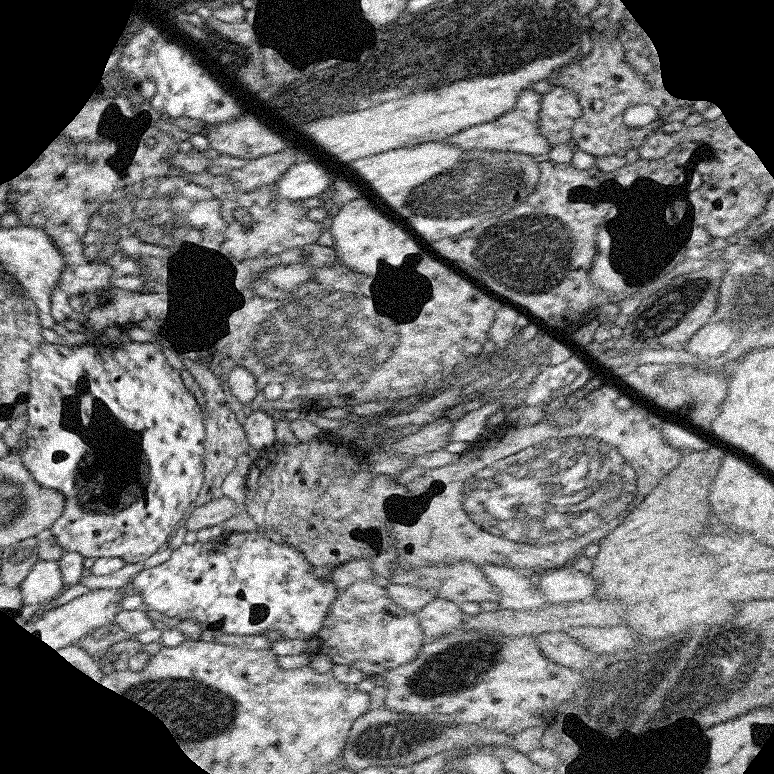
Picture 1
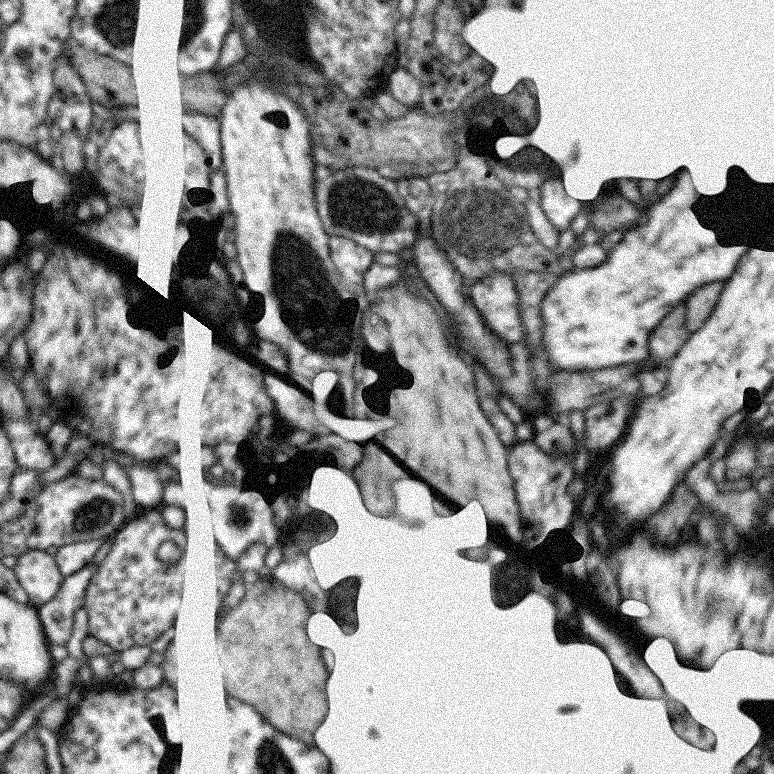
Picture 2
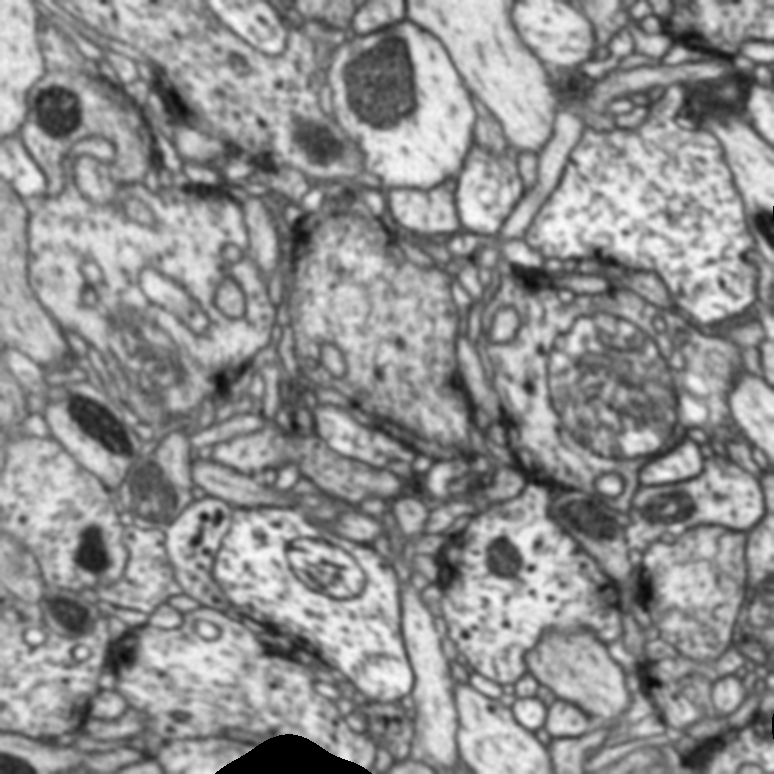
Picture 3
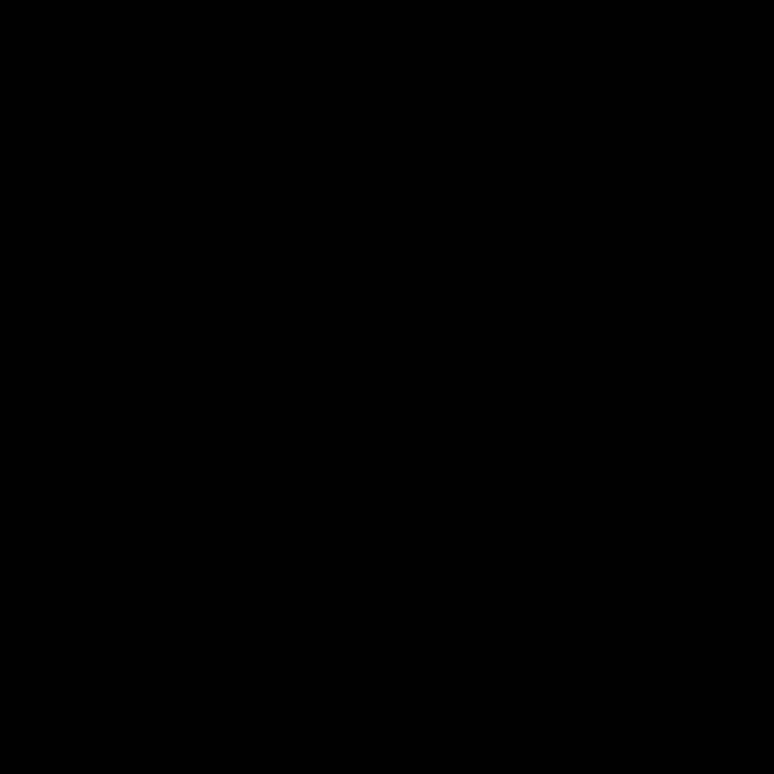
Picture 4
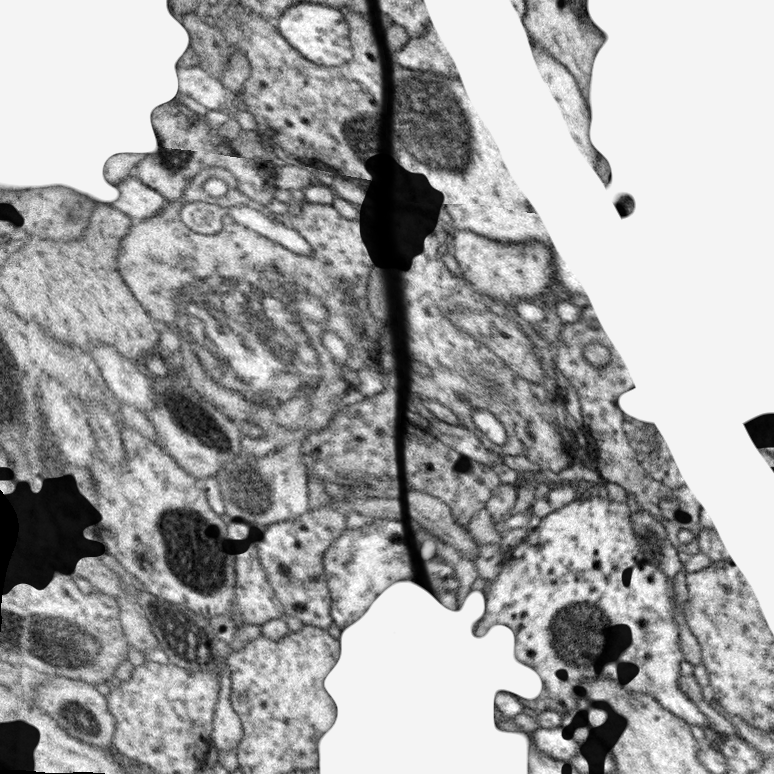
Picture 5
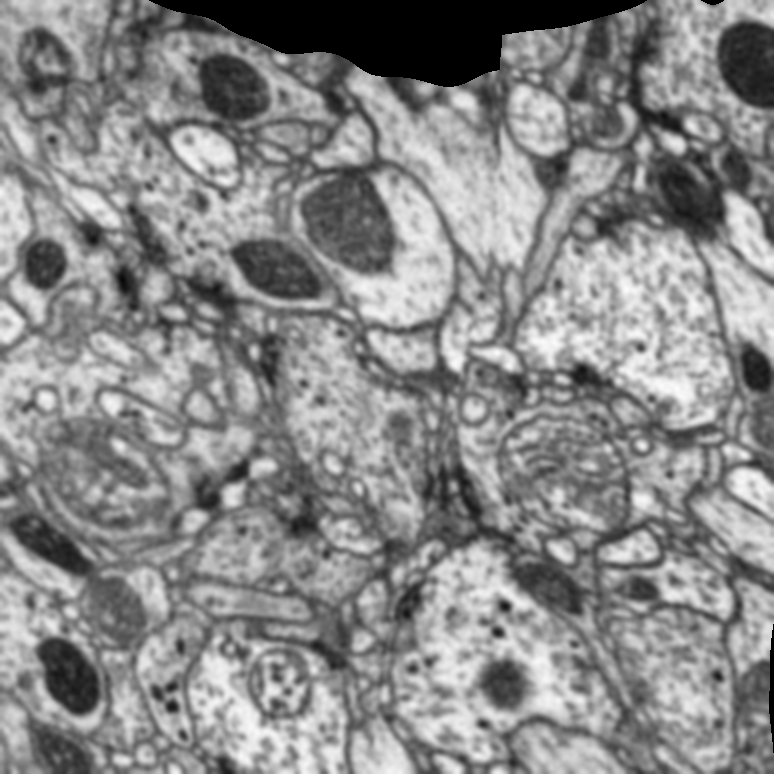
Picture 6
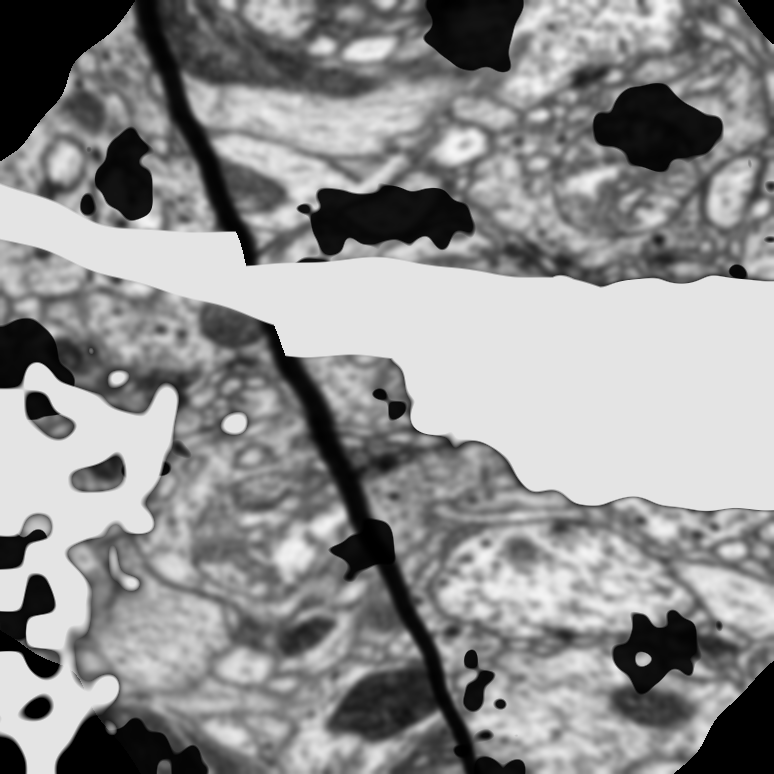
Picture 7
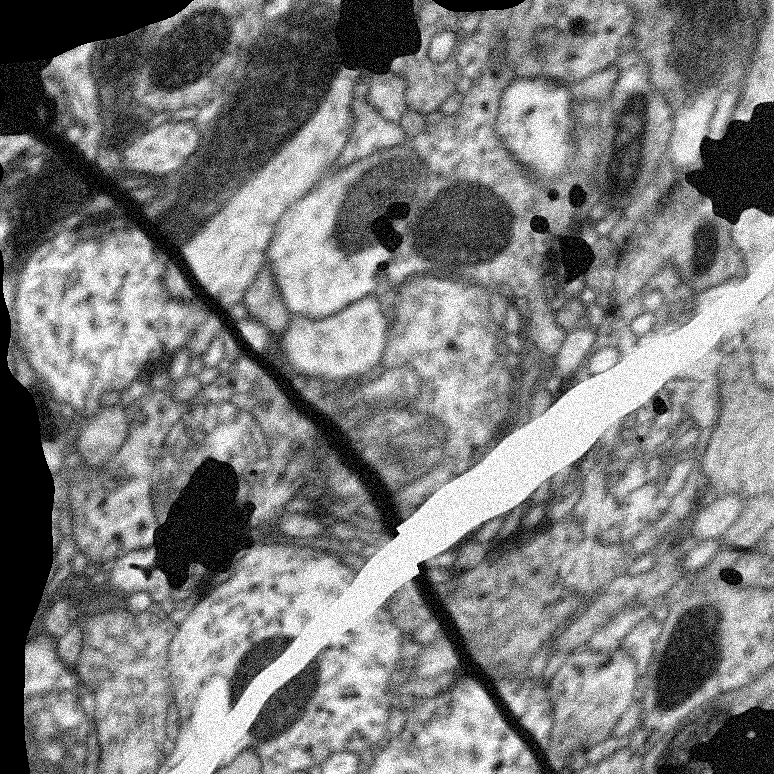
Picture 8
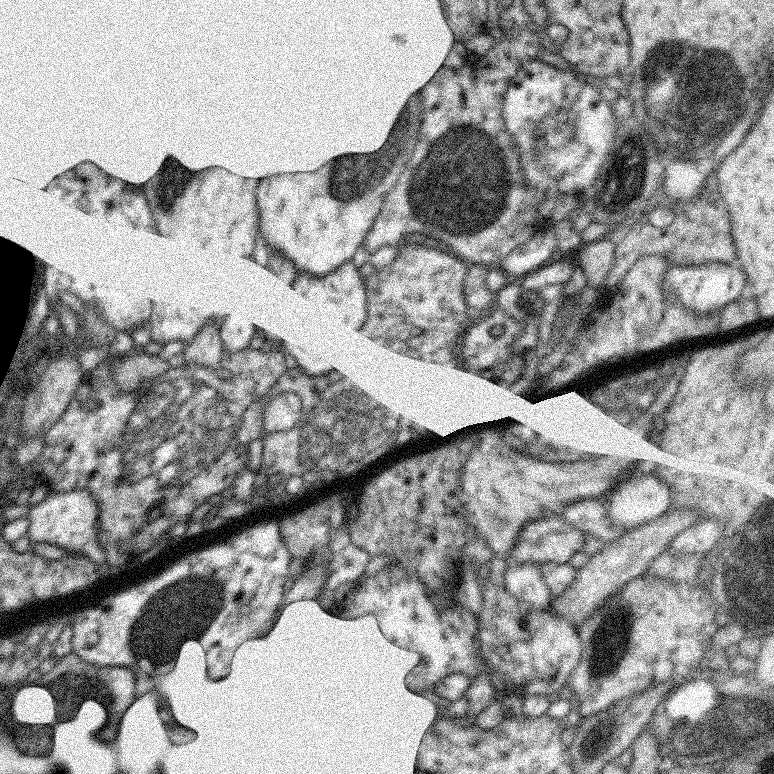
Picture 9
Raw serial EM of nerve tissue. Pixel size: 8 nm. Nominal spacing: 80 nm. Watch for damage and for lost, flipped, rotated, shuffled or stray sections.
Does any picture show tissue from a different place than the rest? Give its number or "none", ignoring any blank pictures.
2

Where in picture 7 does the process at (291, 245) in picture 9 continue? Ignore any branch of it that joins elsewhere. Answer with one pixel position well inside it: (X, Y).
(268, 184)

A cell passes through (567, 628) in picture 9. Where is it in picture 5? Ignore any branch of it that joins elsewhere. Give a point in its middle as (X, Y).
(293, 550)

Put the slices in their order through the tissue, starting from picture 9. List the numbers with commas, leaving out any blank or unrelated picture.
9, 1, 8, 7, 5, 6, 3

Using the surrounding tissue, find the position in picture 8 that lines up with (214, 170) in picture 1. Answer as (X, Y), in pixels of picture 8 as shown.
(199, 386)

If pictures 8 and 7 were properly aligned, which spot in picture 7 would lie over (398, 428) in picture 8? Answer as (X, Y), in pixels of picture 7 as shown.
(391, 370)

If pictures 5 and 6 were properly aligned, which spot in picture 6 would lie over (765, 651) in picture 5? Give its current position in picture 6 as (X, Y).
(710, 699)

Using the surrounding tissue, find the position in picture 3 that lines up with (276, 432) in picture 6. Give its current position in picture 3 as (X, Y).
(283, 323)

